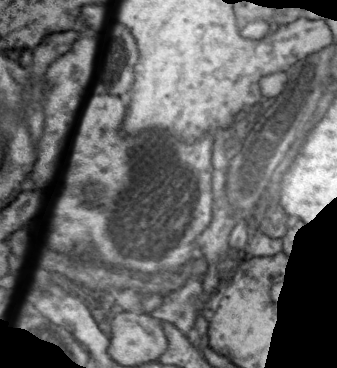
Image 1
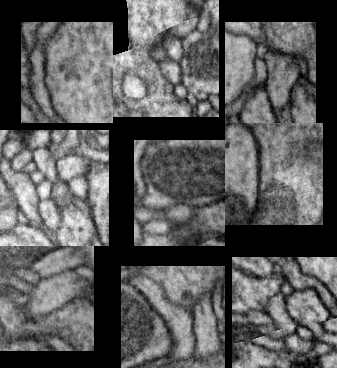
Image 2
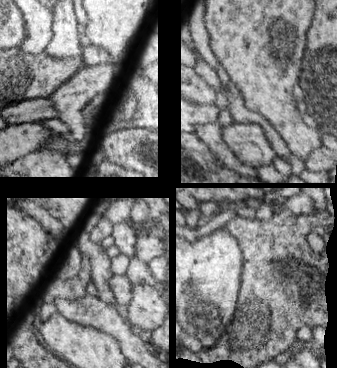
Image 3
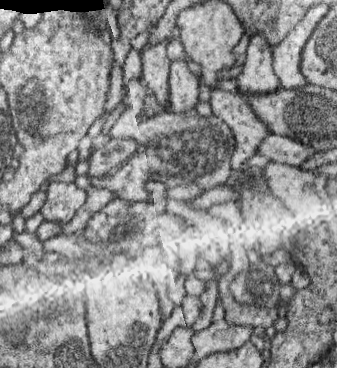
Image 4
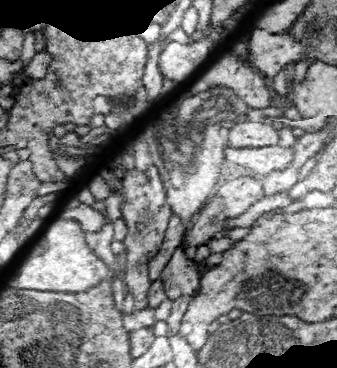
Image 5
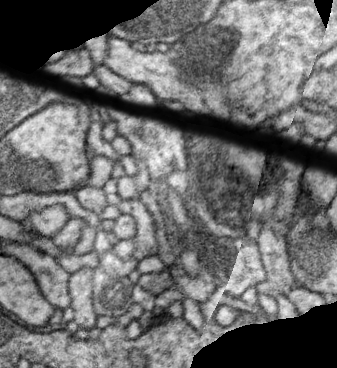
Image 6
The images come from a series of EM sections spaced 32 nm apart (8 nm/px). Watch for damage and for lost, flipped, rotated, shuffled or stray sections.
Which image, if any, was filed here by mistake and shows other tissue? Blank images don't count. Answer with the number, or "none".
1

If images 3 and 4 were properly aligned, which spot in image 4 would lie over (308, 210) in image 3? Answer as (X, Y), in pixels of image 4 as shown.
(0, 259)

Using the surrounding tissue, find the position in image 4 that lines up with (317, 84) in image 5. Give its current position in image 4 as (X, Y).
(221, 37)

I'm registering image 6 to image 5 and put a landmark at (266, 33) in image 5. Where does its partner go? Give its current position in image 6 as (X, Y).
(335, 189)

